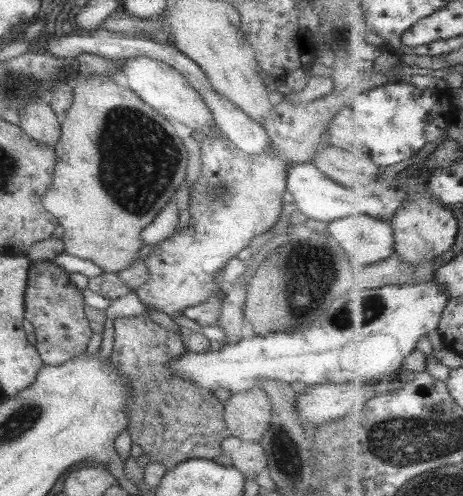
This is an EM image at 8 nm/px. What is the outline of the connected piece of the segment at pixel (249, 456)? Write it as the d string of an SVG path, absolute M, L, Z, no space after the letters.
M231 435L221 442L222 454L228 456L243 476L251 478L266 468L266 454L258 442L242 441Z

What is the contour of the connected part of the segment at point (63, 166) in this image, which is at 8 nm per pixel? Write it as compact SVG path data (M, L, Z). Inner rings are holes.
M78 74L72 76L73 81L73 102L64 114L64 120L60 122L60 137L54 144L56 161L51 175L51 184L42 194L41 203L63 229L63 236L60 242L63 244L63 254L82 258L93 262L99 266L103 273L119 273L121 270L128 268L137 252L141 251L143 244L139 240L141 230L149 225L155 216L174 198L175 192L179 189L185 176L185 166L187 166L187 156L185 147L181 144L181 139L175 133L171 122L156 110L147 106L131 89L117 85L110 76L99 76L98 74L82 76Z

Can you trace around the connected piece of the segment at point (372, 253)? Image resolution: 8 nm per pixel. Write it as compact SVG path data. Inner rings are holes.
M347 216L331 221L327 230L354 267L381 262L395 252L394 228L382 219Z

